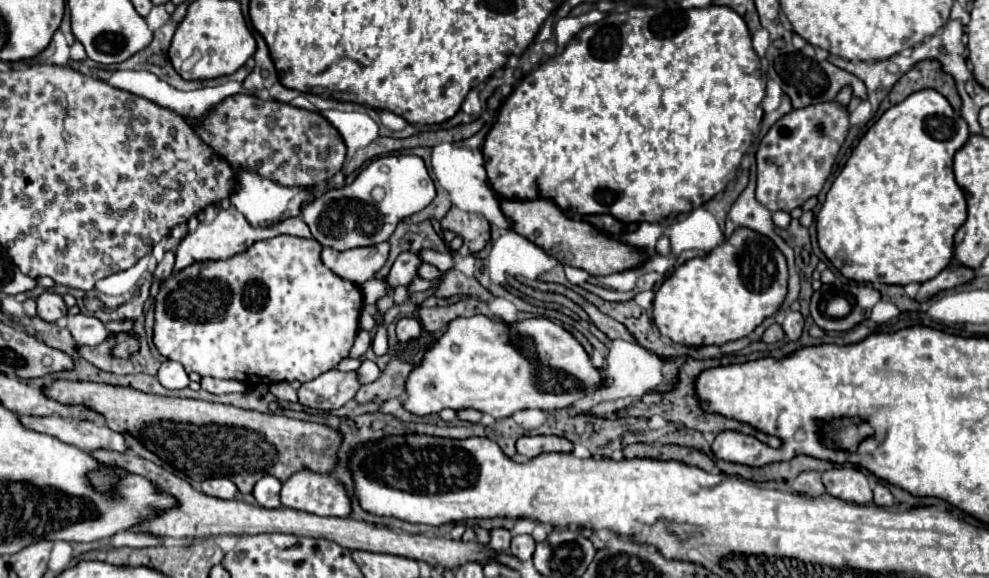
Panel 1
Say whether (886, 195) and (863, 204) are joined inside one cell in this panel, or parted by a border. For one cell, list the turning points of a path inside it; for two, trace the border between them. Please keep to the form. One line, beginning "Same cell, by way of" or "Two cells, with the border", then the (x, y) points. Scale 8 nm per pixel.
Same cell, by way of (870, 206)

